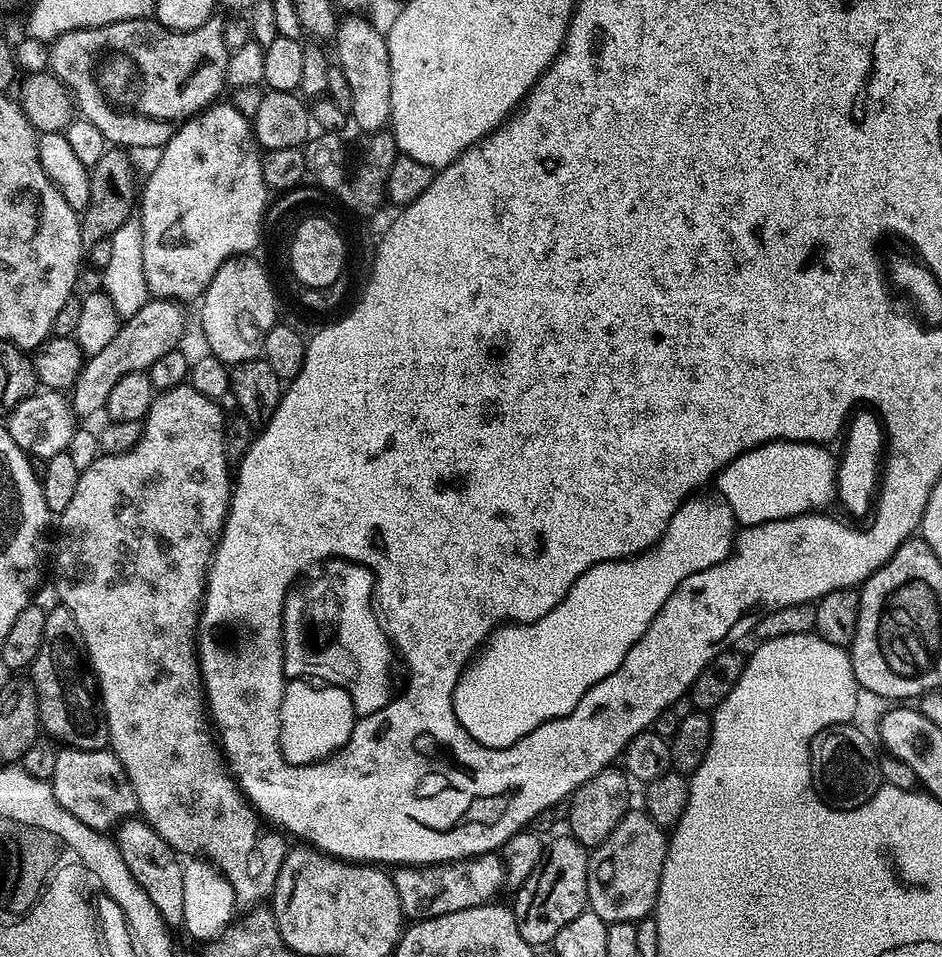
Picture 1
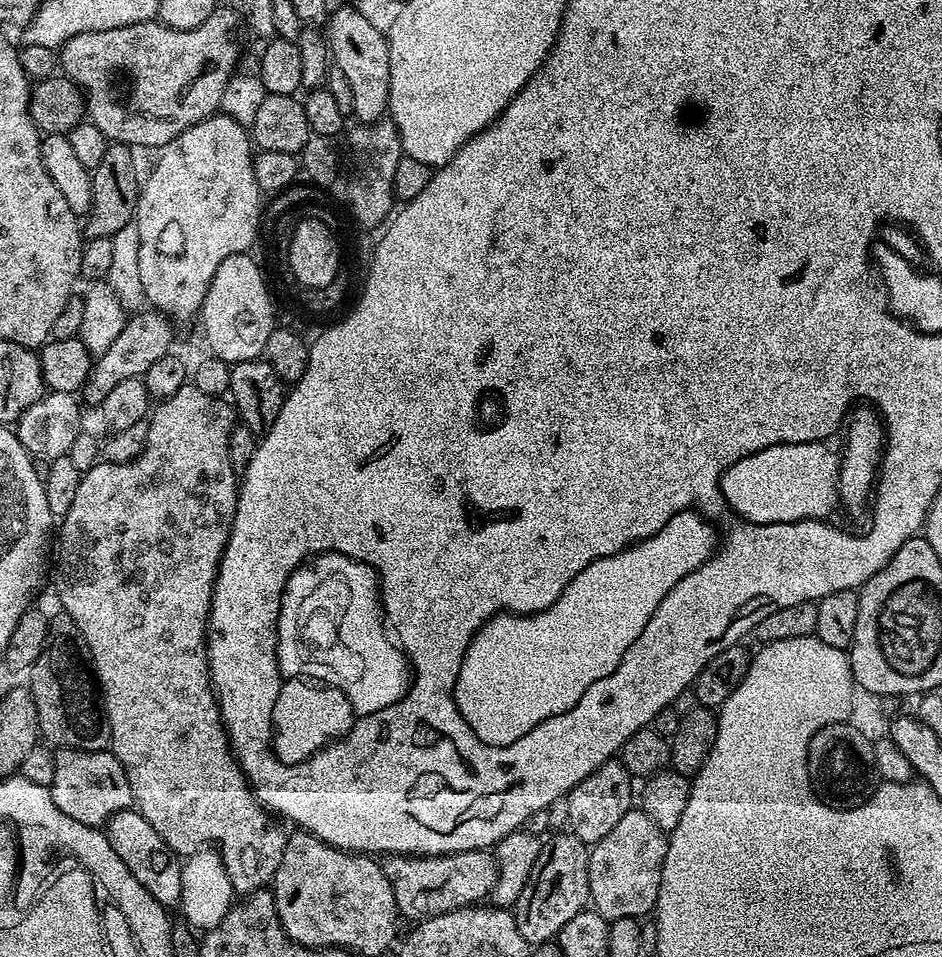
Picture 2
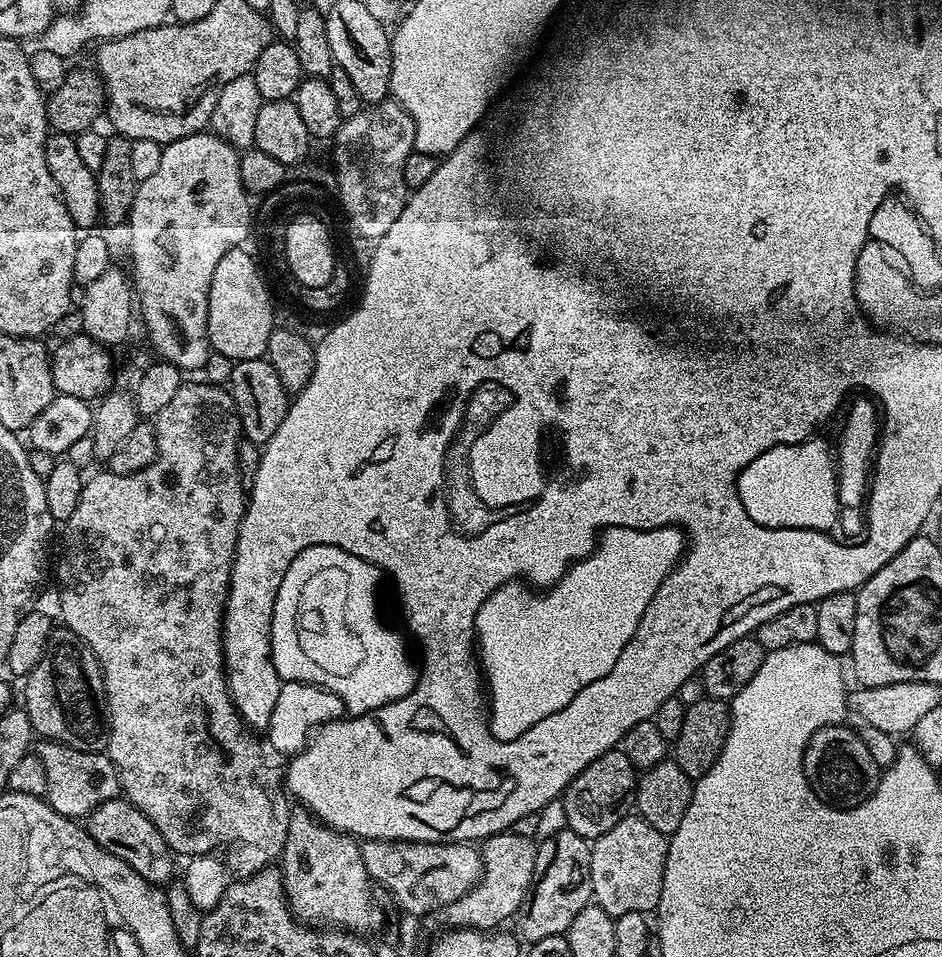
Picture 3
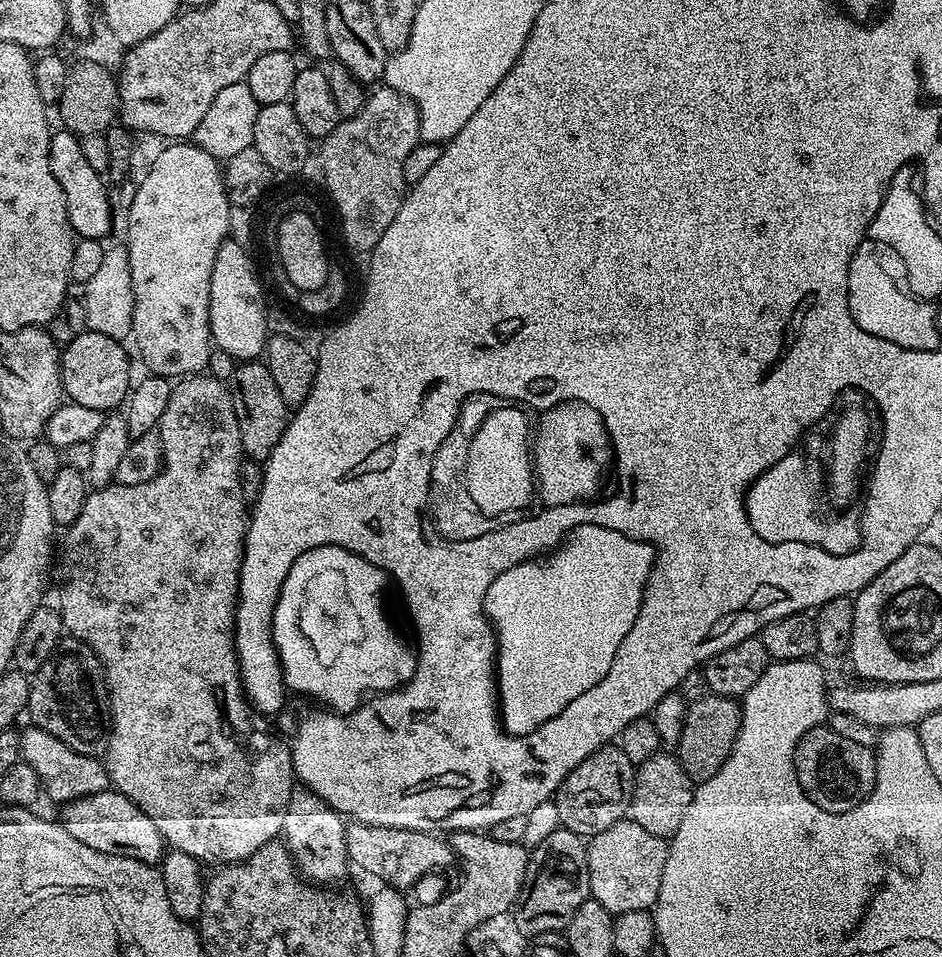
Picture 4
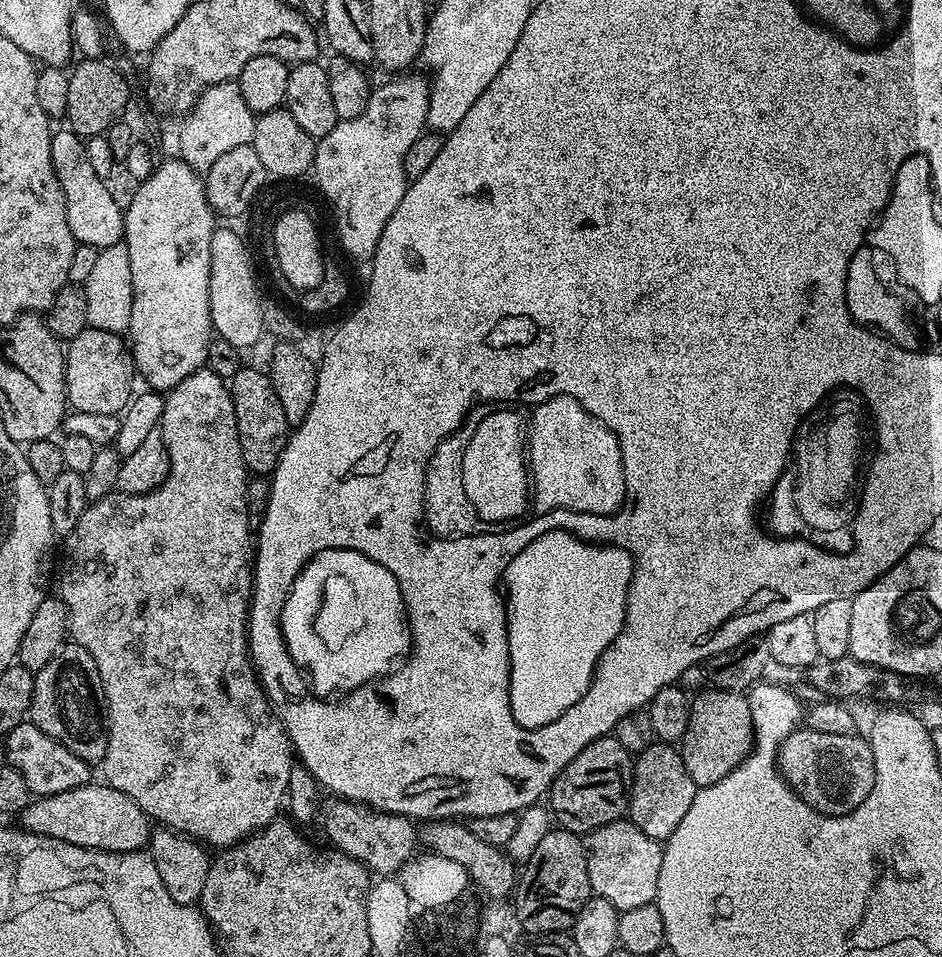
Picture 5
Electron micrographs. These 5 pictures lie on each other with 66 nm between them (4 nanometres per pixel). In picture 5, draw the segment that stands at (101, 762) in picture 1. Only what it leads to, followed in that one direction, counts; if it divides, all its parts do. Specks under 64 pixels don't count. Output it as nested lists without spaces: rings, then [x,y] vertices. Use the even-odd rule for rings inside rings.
[[[25,722],[14,726],[8,736],[3,737],[2,744],[8,751],[7,763],[26,778],[26,786],[30,786],[33,797],[53,796],[74,790],[78,786],[89,783],[93,779],[89,761],[78,758],[62,742],[50,738],[37,724]]]

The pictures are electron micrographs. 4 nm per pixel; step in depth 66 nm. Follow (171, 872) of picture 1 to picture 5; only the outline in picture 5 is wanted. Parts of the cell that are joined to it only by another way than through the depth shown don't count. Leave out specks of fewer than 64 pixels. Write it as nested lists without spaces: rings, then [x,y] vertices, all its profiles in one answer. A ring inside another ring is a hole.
[[[89,782],[69,792],[33,799],[32,803],[19,813],[19,823],[27,831],[36,832],[40,836],[58,838],[62,842],[83,848],[96,848],[100,852],[141,851],[150,840],[150,821],[147,814],[134,801],[126,798],[126,794],[122,794],[122,790],[114,790],[107,782],[96,783]]]

